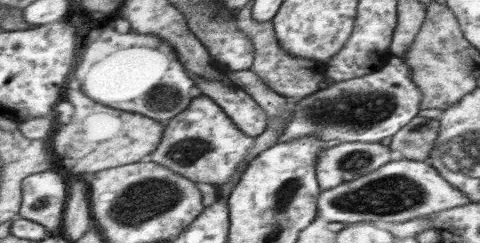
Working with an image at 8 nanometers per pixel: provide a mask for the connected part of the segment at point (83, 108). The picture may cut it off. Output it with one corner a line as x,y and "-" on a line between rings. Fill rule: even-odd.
71,78
67,81
67,96
65,100
71,104
73,114
69,122
61,124
55,130
53,150
57,164
71,174
87,174
136,163
147,159
162,140
164,123
142,114
105,108
95,104
85,94
81,94
80,83
-
73,82
73,84
69,84

